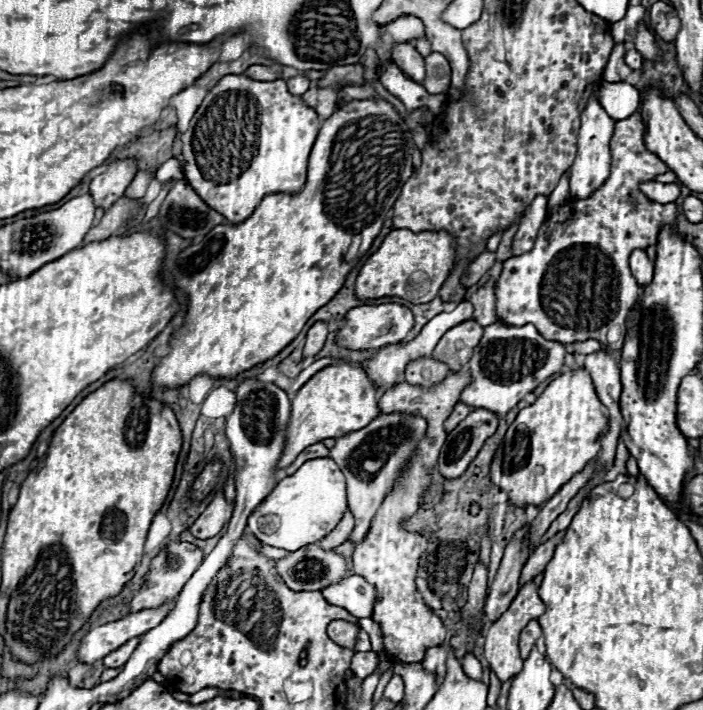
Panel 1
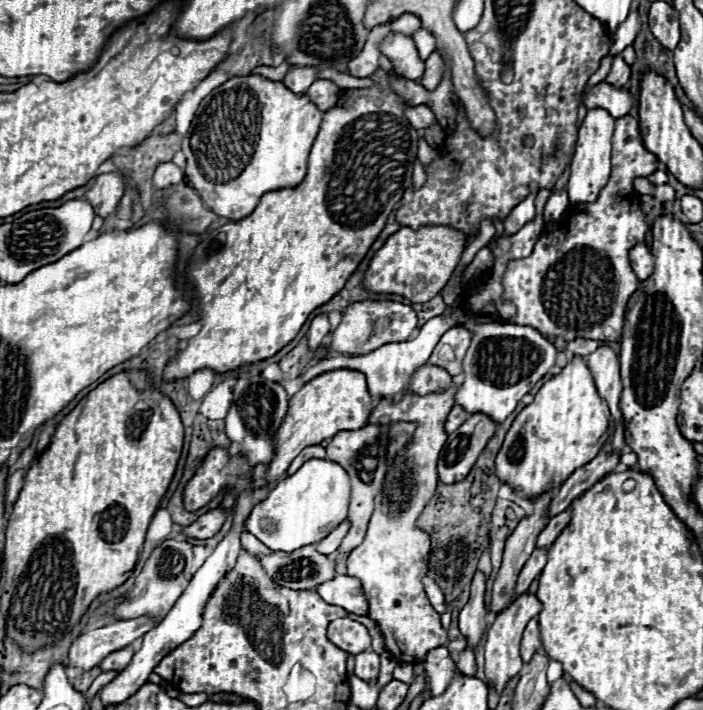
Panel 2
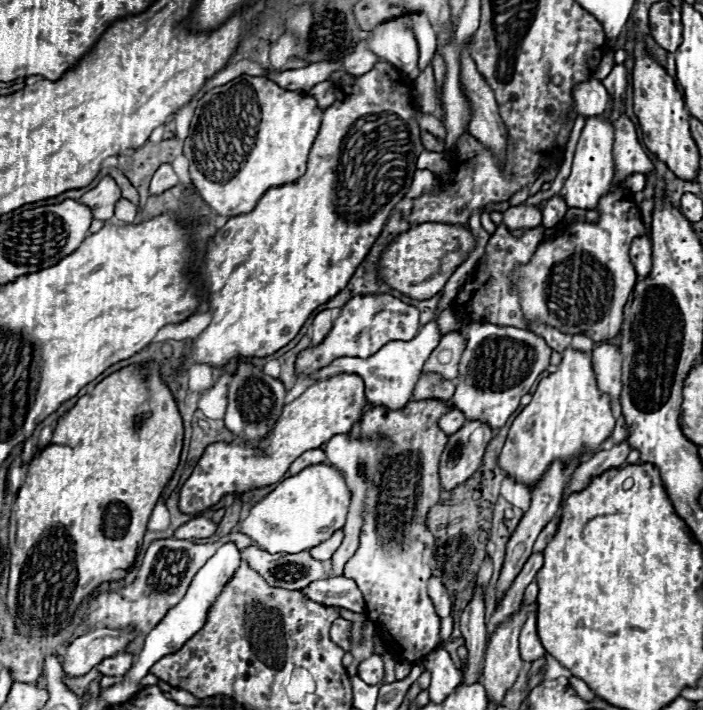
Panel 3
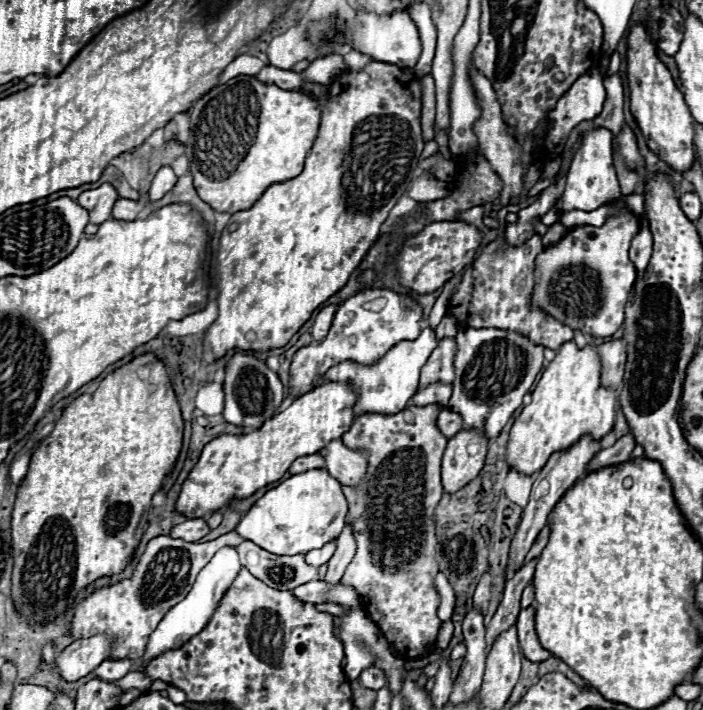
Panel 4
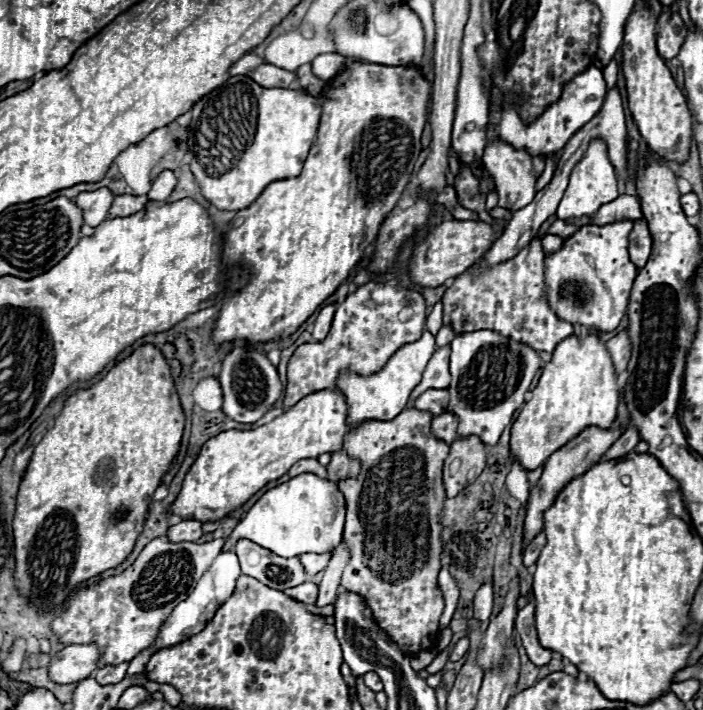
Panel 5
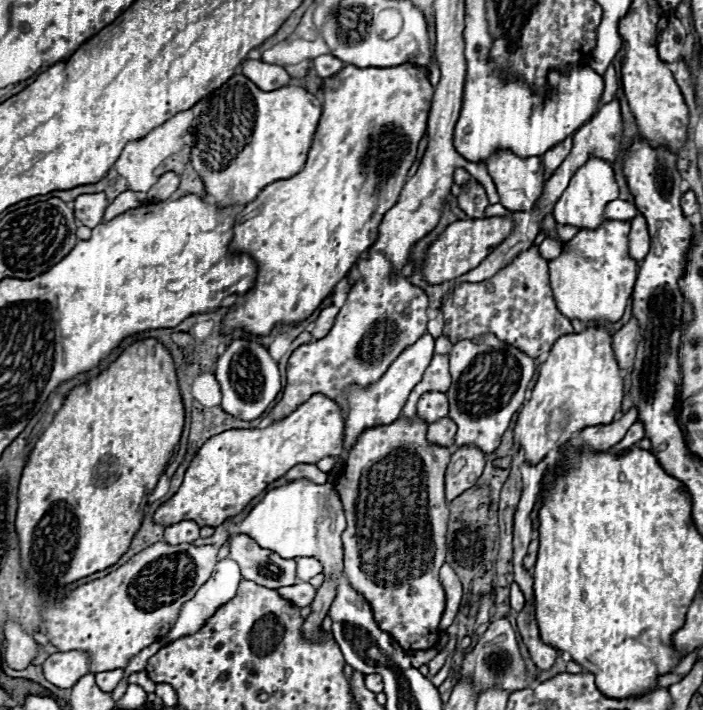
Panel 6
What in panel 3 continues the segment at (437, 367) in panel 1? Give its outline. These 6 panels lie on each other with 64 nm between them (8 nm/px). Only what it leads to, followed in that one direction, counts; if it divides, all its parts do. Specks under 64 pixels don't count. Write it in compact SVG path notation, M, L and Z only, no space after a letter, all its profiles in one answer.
M422 374L416 388L414 388L414 396L412 400L450 400L454 394L454 384L440 378L438 374Z

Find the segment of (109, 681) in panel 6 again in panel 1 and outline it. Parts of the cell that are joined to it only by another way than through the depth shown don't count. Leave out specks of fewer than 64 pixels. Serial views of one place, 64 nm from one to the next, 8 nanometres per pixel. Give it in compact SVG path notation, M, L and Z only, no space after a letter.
M132 638L132 642L126 642L124 646L120 646L120 650L114 650L112 654L108 654L104 658L104 666L106 668L122 668L124 662L128 662L128 658L132 656L136 646L138 646L138 638Z

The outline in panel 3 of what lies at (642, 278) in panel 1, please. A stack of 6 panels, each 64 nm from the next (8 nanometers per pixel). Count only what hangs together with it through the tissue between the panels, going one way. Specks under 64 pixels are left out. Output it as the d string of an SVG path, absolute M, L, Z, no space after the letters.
M648 234L634 238L634 242L630 246L630 258L636 268L636 274L640 278L648 276L648 270L652 268L652 242L650 242Z

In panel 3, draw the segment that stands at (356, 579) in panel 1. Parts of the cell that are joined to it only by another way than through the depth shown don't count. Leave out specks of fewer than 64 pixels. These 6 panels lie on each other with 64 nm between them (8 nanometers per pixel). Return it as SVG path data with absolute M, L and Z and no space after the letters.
M344 576L316 580L316 582L308 584L306 588L302 588L300 592L306 598L326 604L326 606L340 606L340 608L352 610L356 614L364 612L364 598L358 590L358 586Z

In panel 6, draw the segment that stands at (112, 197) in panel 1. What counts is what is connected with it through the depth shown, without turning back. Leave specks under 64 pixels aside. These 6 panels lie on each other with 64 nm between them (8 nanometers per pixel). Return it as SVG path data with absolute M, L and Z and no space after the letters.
M98 192L98 194L82 194L74 200L74 216L76 222L80 222L82 226L88 228L96 228L102 222L104 210L108 206L106 194Z

